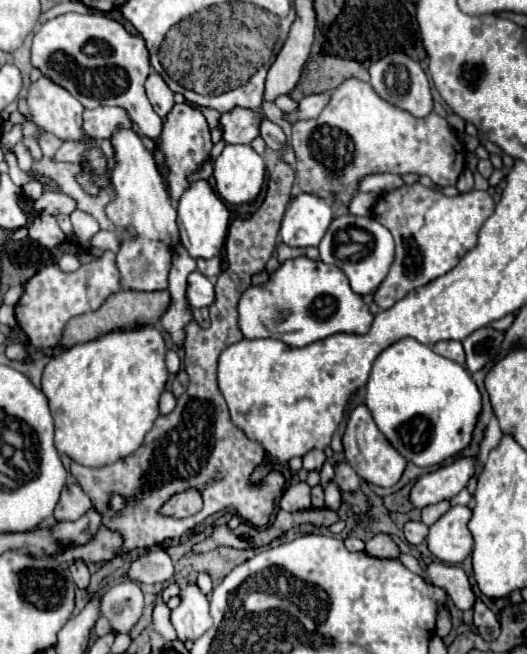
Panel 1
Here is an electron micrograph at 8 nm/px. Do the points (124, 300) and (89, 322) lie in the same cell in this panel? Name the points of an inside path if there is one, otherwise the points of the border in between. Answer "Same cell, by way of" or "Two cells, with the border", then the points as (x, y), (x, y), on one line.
Same cell, by way of (106, 308)

